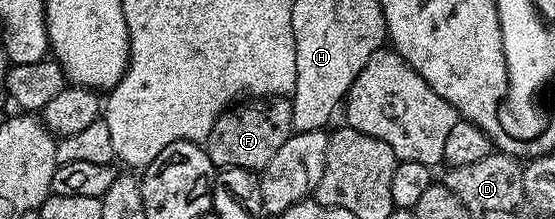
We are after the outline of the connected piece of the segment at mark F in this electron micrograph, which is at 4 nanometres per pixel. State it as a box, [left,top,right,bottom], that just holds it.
[204,96,293,172]

